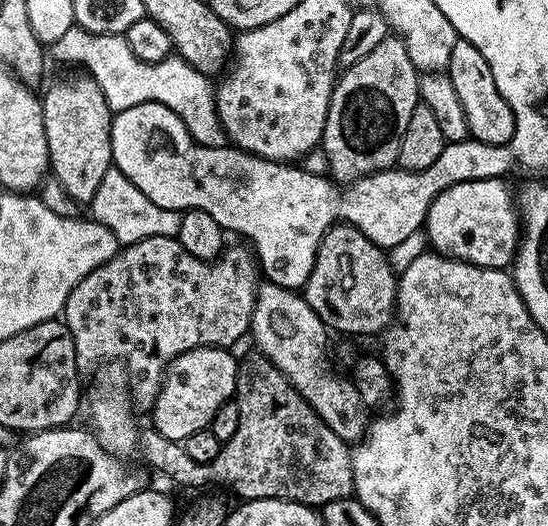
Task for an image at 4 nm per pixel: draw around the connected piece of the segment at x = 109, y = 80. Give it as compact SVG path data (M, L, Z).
M79 25L68 27L56 43L48 46L48 53L53 60L55 57L58 61L83 65L86 68L83 70L97 83L100 91L104 91L104 99L114 113L140 103L160 103L180 118L194 141L204 145L227 144L228 138L216 111L215 86L211 78L196 71L196 67L189 65L184 58L171 55L160 63L144 63L144 59L132 55L123 34L93 33Z

